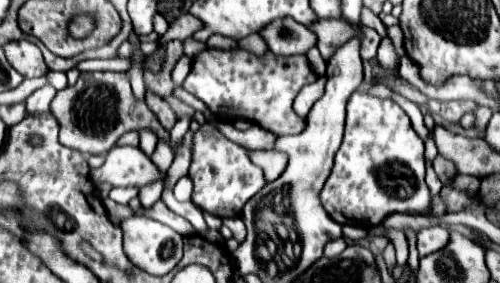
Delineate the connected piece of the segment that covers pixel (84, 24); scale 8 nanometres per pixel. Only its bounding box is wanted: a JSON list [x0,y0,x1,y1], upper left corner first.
[68,16,94,38]

